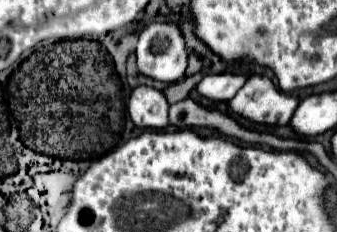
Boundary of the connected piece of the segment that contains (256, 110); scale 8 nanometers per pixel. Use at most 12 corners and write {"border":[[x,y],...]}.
{"border":[[253,76],[229,110],[253,124],[285,126],[299,100]]}

